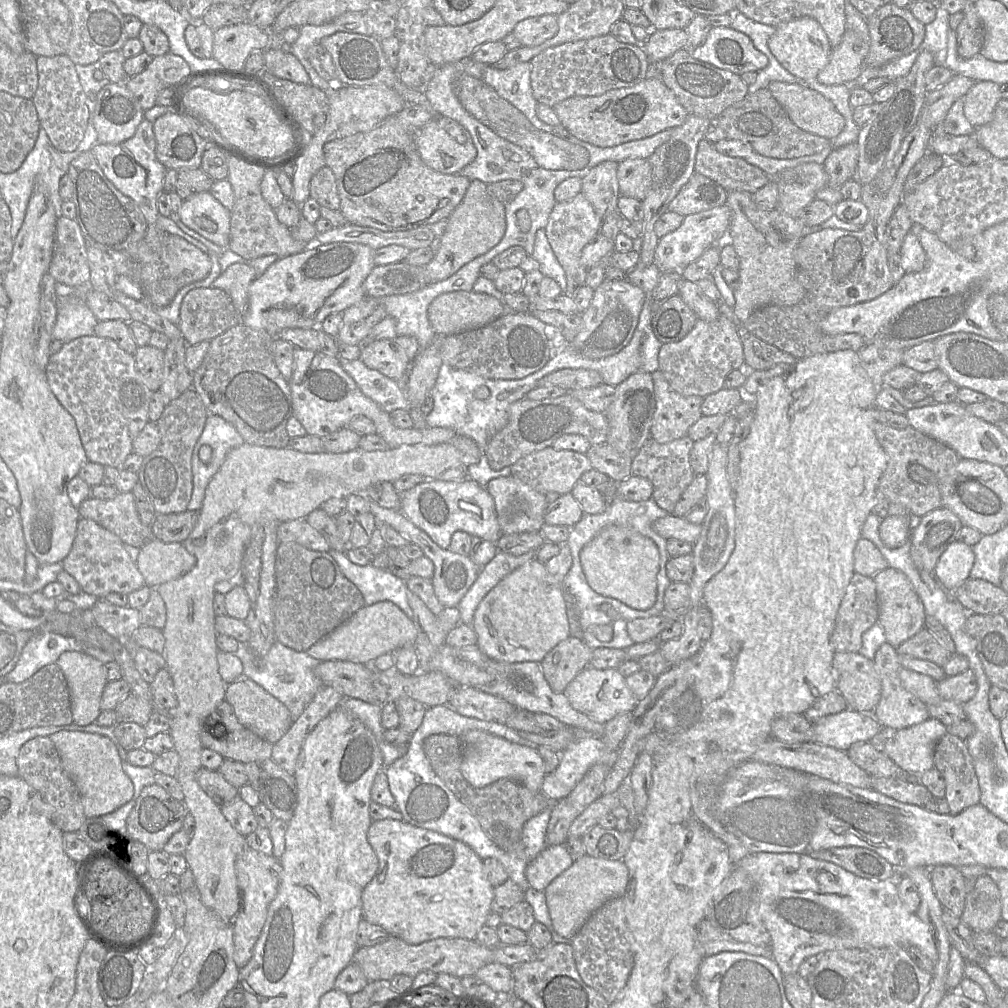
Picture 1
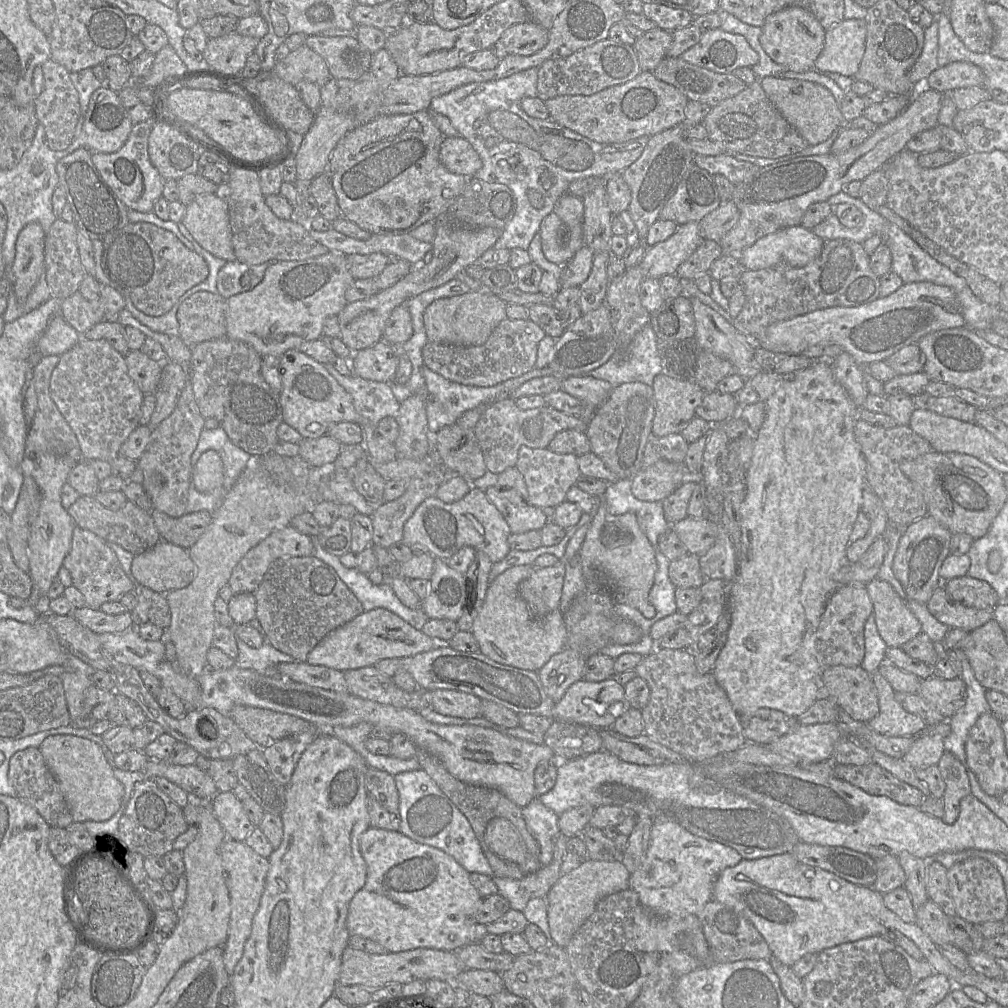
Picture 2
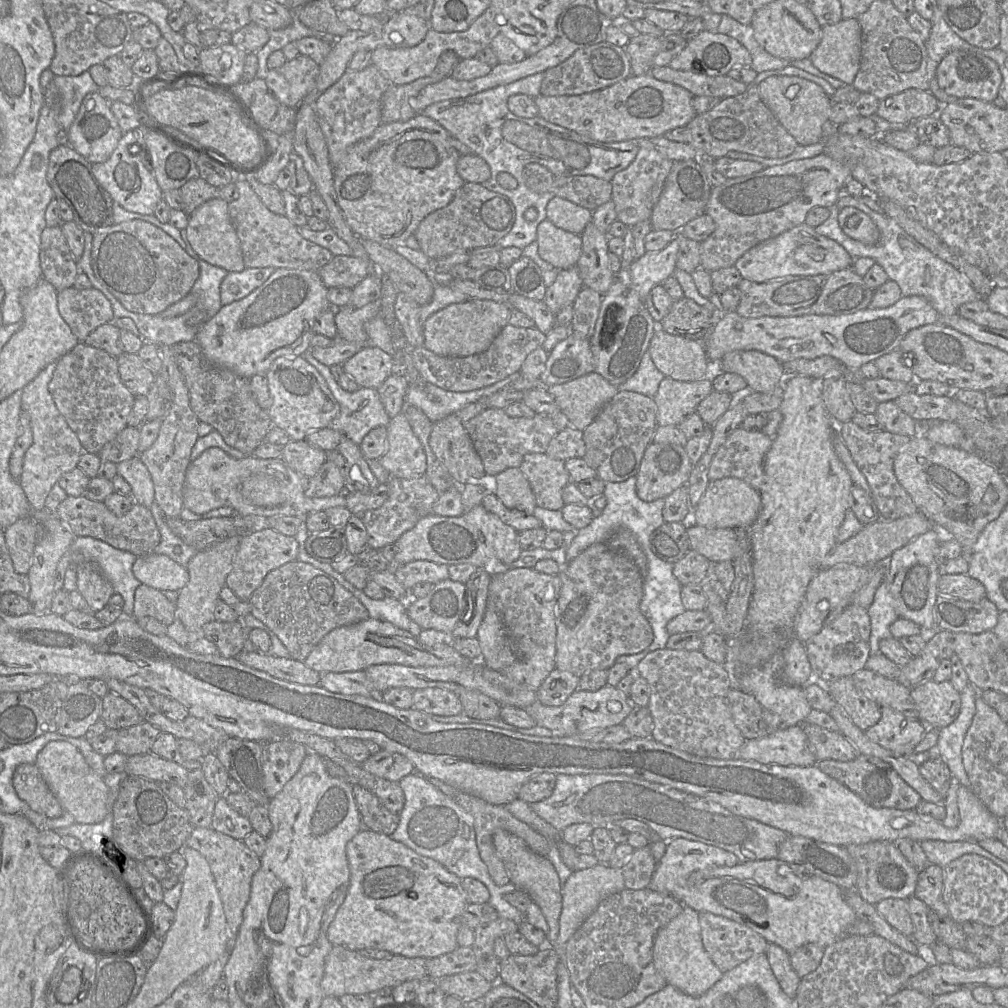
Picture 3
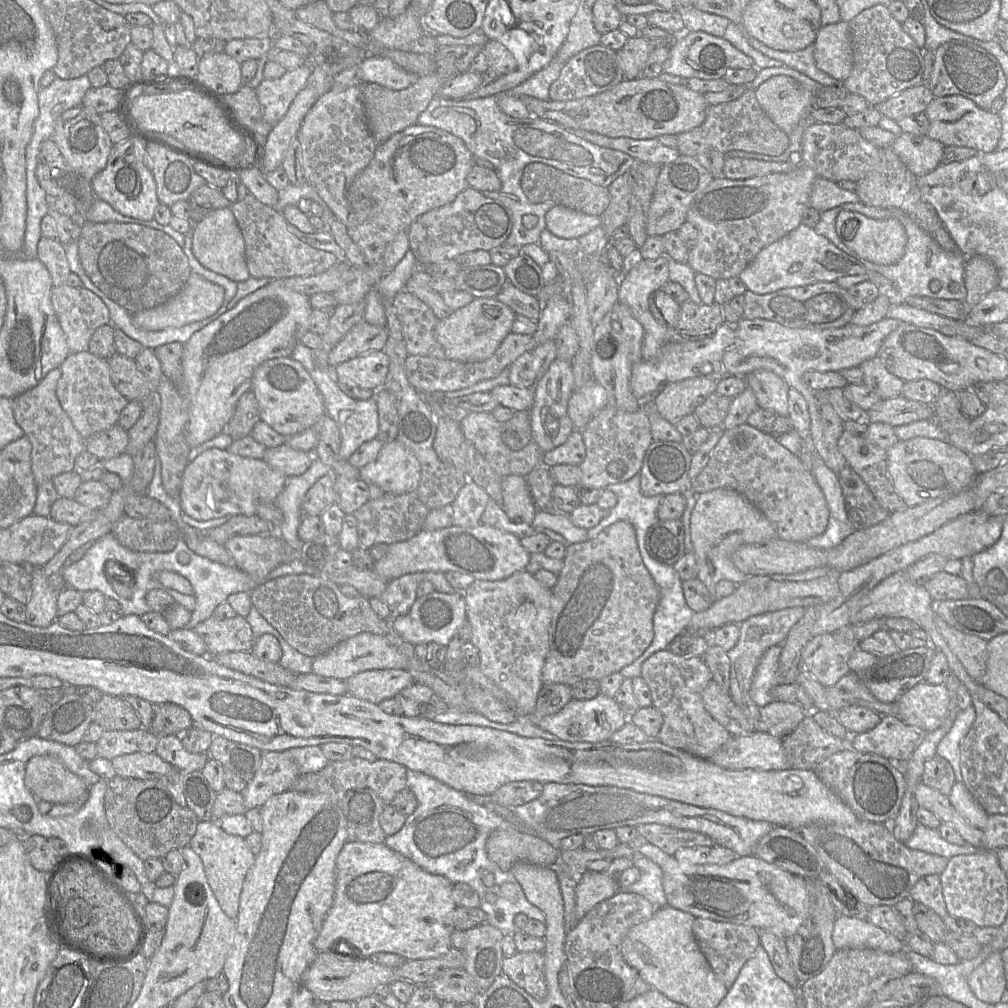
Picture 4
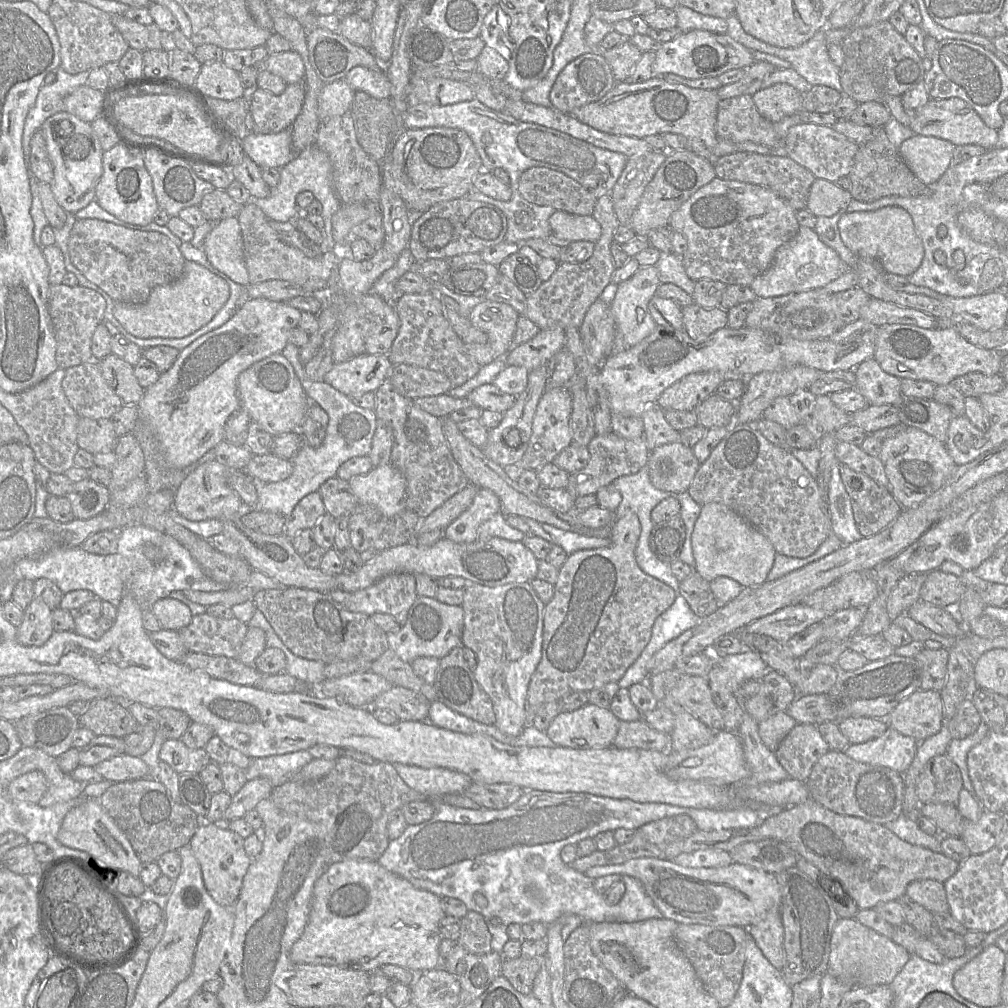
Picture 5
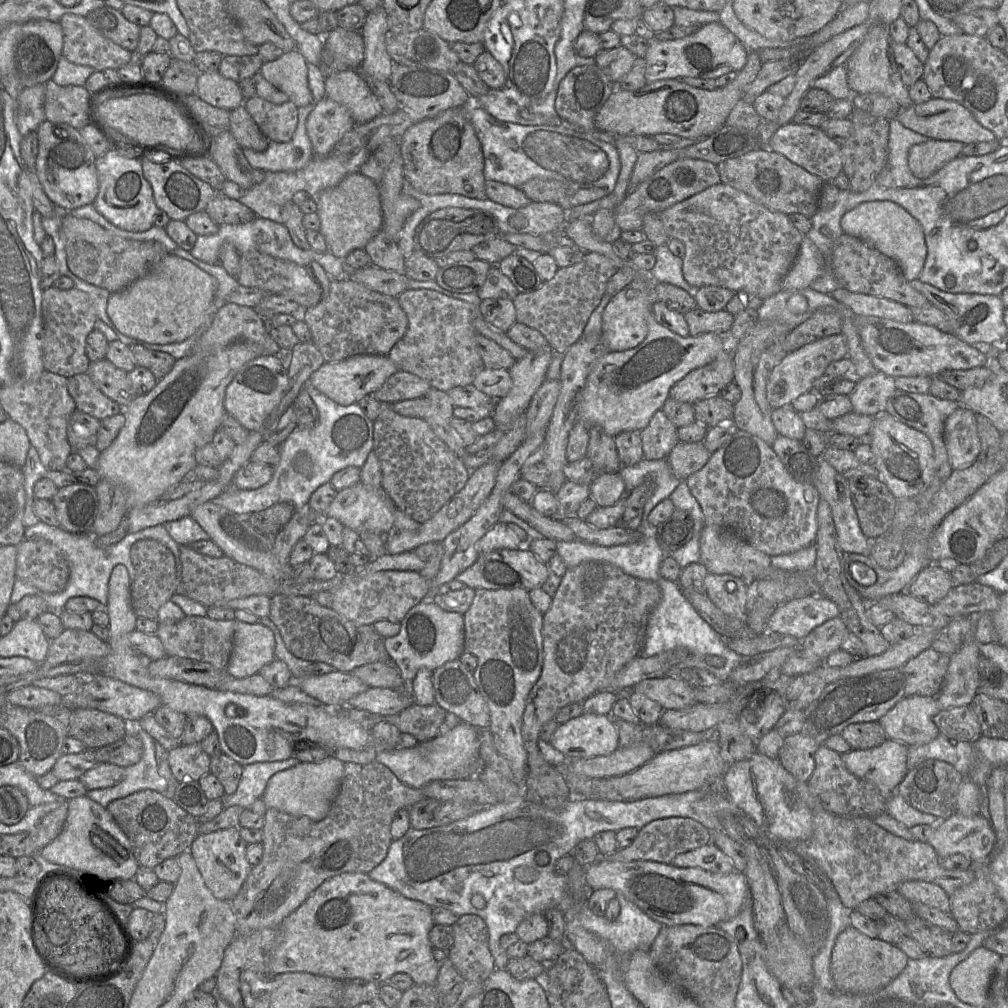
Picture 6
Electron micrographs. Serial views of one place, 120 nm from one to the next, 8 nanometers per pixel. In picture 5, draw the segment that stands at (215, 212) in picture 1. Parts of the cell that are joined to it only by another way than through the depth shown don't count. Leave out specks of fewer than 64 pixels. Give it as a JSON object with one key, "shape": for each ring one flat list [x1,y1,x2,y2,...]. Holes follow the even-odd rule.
{"shape":[[237,217,220,220,205,237,202,249,215,269,241,286,250,284]]}

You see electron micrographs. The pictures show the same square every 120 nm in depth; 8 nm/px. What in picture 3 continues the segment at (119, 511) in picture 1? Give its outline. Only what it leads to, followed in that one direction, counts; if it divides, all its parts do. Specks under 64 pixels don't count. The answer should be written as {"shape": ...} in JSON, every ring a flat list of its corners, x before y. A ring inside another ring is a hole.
{"shape":[[81,495,68,496,63,500,55,514,76,537,92,537,102,540,111,546,128,551,137,557,151,554,161,540,160,531,149,508,135,502,124,515,111,512,103,502,94,501]]}

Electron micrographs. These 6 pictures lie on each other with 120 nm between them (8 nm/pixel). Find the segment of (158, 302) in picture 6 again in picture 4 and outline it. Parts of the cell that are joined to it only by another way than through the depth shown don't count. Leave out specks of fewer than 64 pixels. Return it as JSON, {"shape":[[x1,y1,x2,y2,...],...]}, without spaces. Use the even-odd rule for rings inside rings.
{"shape":[[191,271,185,285,178,294,151,309,132,314,133,323,146,331,159,331,170,327,182,327,192,322,201,321,213,315,221,307,224,300,224,289]]}

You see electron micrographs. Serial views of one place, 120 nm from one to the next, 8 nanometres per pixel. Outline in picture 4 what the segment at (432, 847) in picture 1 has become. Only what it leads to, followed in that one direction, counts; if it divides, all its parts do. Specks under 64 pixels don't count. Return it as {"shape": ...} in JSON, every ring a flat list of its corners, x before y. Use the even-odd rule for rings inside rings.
{"shape":[[346,842,341,849,336,859,336,881,335,881,335,894,332,907,326,915,321,931,314,941,314,947,318,953,333,951,334,944,341,944,347,942,352,949,351,956,369,958,372,954,378,952,387,952,398,954,403,957,405,961,425,960,440,958,448,953,452,948,451,934,454,931,453,912,457,908,457,904,453,897,454,884,441,875,435,875,424,871,411,860,402,854,388,848,383,844,373,844,364,842]]}

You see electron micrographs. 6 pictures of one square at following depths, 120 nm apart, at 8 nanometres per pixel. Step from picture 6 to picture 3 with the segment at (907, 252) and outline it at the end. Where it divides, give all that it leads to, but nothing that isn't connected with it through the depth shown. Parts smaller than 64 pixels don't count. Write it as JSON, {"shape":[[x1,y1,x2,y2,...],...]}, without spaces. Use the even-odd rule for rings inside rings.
{"shape":[[842,208,838,222,843,232,854,240,868,245,874,245,879,241,880,233,877,226,868,215,857,208]]}

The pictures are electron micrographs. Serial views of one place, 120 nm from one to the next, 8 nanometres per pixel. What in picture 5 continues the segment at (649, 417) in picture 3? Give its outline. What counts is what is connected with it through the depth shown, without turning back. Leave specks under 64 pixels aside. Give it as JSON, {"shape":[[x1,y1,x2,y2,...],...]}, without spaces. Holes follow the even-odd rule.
{"shape":[[614,432,598,435,596,434,587,445,590,459,588,464,574,473,570,473,566,490,575,499,581,496,596,494,597,491,615,479,635,474,647,465,649,450,644,437,626,439,616,435]]}

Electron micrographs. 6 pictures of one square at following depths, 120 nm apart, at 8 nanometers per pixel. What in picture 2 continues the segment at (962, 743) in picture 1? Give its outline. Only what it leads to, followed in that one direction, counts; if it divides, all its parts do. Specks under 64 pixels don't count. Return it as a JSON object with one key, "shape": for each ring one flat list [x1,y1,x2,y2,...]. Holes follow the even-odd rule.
{"shape":[[945,751,937,766,945,783,942,821,951,825,959,816,961,800,971,794,970,781,965,767,951,752]]}

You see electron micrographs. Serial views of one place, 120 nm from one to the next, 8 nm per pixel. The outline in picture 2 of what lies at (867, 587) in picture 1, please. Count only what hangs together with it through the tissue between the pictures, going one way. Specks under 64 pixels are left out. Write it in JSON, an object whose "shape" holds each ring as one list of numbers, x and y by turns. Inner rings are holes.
{"shape":[[848,584,838,588,828,601,815,636,818,660,823,668,836,665,856,667,862,664,865,654,864,626,872,613,873,604,866,585]]}

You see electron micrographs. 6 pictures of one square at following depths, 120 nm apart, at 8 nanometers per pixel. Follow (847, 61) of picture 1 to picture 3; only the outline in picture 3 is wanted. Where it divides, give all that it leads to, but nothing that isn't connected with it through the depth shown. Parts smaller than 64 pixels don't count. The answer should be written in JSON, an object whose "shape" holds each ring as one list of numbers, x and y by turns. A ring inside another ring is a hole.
{"shape":[[841,19,833,25,822,27,821,41,810,55,812,64,821,72,841,80,847,85,853,83,860,67,861,27,857,19]]}

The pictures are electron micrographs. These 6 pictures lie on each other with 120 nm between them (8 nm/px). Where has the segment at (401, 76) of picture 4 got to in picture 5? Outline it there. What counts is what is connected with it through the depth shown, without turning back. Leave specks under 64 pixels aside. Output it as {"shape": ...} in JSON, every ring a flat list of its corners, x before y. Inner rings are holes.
{"shape":[[355,66,344,79,355,92,363,91,376,99,391,97,391,83,386,74,386,67,382,70,372,70]]}

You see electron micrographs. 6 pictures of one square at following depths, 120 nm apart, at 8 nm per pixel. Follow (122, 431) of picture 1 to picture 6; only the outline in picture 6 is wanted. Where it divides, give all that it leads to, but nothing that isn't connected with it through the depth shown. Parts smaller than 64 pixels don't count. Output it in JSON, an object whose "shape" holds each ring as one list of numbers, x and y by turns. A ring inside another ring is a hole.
{"shape":[[87,373,69,377,67,388,75,401,76,409,99,420,124,411,124,407,118,402,101,392]]}

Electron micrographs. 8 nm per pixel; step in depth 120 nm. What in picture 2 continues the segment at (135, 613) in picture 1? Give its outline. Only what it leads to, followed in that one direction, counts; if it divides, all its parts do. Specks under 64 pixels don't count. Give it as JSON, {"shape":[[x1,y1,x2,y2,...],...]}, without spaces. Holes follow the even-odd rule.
{"shape":[[84,606,71,613,77,621,97,634,121,633,134,627,131,611,110,615,101,609]]}

